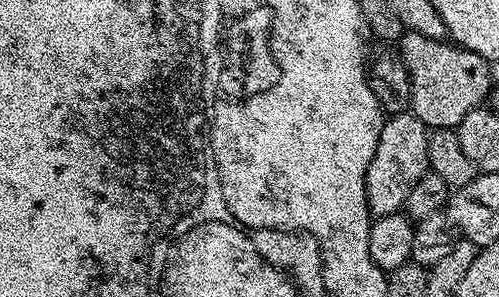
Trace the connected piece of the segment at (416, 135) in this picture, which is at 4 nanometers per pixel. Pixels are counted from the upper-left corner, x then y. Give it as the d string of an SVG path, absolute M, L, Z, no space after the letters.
M410 113L392 115L384 122L381 141L377 145L377 153L373 153L373 161L369 161L365 179L367 204L372 216L397 215L404 210L409 189L413 189L413 185L417 185L417 181L421 181L429 169L428 134L428 127Z

